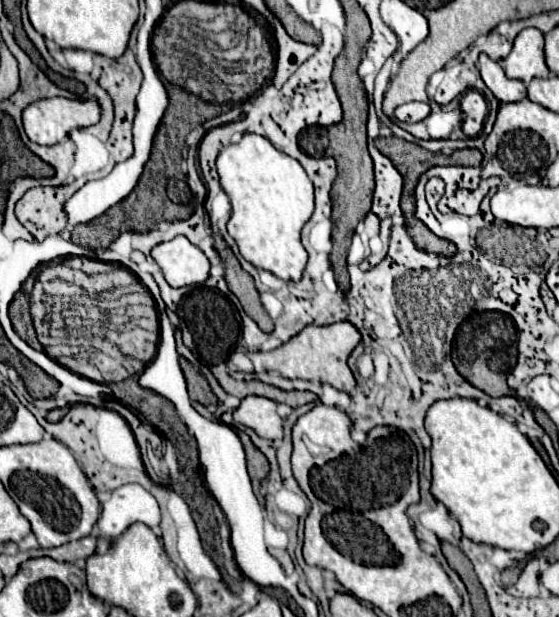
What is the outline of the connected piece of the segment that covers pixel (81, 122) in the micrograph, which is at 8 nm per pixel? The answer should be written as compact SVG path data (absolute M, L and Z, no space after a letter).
M43 98L33 104L29 104L23 110L23 126L25 134L29 136L31 142L43 144L43 146L53 146L59 144L73 128L85 128L91 124L97 124L99 112L97 112L97 102L95 100L67 100L67 98Z

